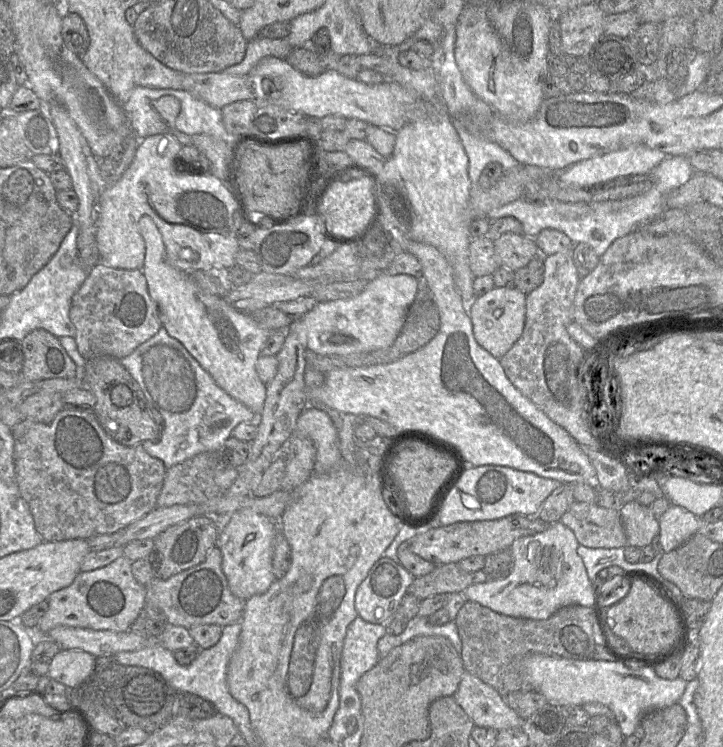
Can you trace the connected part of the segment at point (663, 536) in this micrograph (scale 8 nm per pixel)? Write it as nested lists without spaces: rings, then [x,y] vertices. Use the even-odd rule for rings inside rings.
[[[671,505],[659,518],[659,541],[664,552],[669,552],[698,532],[702,518],[687,509]]]

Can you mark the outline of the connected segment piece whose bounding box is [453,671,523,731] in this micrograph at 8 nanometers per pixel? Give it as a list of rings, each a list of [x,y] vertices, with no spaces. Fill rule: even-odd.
[[[468,671],[463,673],[453,697],[475,726],[497,731],[521,728],[523,720],[508,706],[505,697]]]

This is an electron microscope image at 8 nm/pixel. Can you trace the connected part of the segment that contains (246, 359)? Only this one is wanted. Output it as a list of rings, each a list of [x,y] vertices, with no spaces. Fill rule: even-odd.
[[[148,216],[138,221],[145,244],[142,273],[148,293],[167,333],[178,340],[229,396],[249,408],[258,418],[266,398],[266,384],[256,373],[255,364],[272,331],[260,327],[249,315],[230,306],[222,297],[203,292],[189,277],[165,261],[162,236]]]

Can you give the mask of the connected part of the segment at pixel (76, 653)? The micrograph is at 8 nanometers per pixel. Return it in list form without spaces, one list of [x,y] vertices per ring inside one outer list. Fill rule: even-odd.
[[[61,650],[50,660],[46,676],[74,688],[92,673],[95,658],[84,650]]]

